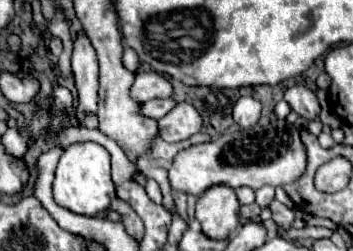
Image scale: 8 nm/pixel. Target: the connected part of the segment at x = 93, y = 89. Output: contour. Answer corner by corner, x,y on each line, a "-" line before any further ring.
79,35
75,39
73,47
73,57
71,57
71,69
73,69
73,79
77,87
77,117
83,119
89,113
97,113
97,103
99,103
99,67
97,67
97,55
91,45
91,41
85,35

